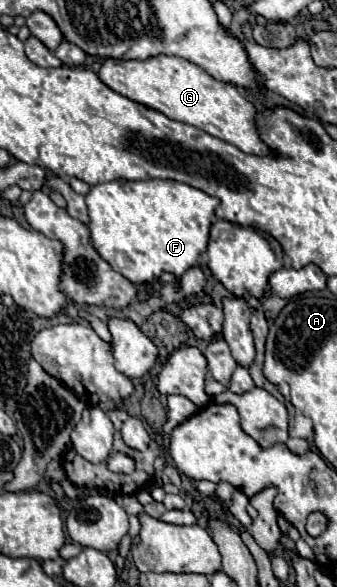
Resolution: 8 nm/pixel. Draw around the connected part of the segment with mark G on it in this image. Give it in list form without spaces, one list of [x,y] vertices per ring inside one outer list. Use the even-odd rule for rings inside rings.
[[[153,56],[149,60],[105,60],[99,78],[113,92],[137,102],[145,104],[151,110],[165,114],[175,122],[185,122],[201,128],[203,132],[221,138],[239,150],[255,156],[271,154],[273,150],[261,140],[257,132],[257,108],[233,86],[215,80],[205,70],[197,68],[187,60],[177,56]]]

